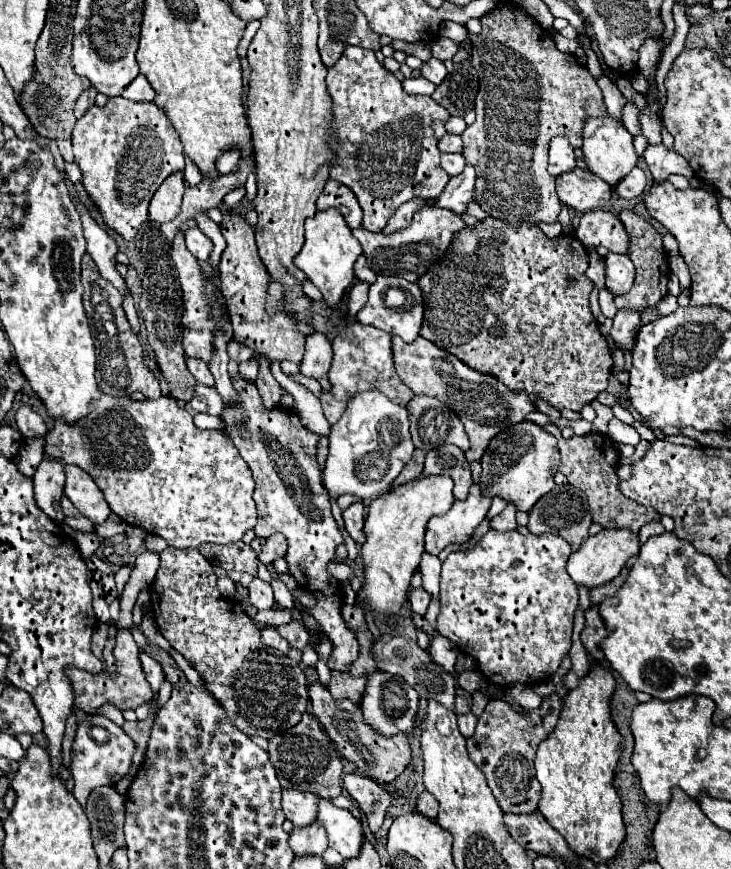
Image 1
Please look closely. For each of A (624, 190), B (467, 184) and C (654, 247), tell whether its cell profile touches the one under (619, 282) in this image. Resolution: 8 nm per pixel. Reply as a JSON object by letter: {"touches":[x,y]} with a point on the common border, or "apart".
{"A":"apart","B":"apart","C":{"touches":[634,276]}}

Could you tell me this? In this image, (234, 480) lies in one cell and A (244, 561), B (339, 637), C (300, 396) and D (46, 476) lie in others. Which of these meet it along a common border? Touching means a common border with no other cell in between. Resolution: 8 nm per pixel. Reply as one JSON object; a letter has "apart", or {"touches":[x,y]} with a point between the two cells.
{"A":{"touches":[226,543]},"B":{"touches":[250,473]},"C":"apart","D":{"touches":[56,459]}}

